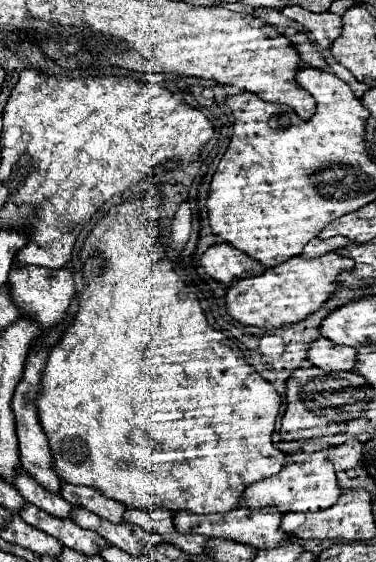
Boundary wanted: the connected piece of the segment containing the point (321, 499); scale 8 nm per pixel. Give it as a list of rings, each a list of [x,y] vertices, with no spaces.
[[[318,451],[312,453],[306,461],[300,463],[288,463],[282,467],[278,475],[266,477],[262,481],[256,481],[244,489],[244,501],[250,509],[264,509],[264,507],[276,507],[280,513],[288,511],[318,511],[334,505],[334,501],[340,497],[342,489],[338,487],[334,467],[326,453]]]

